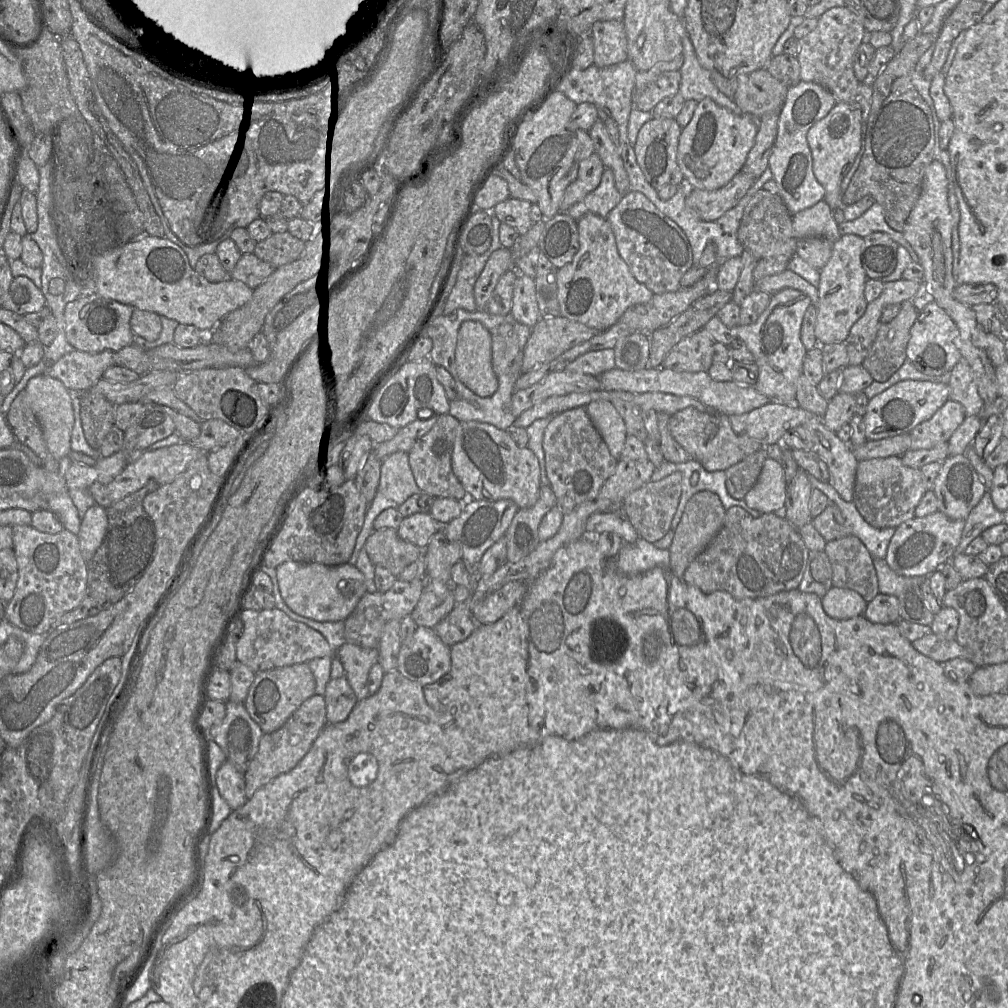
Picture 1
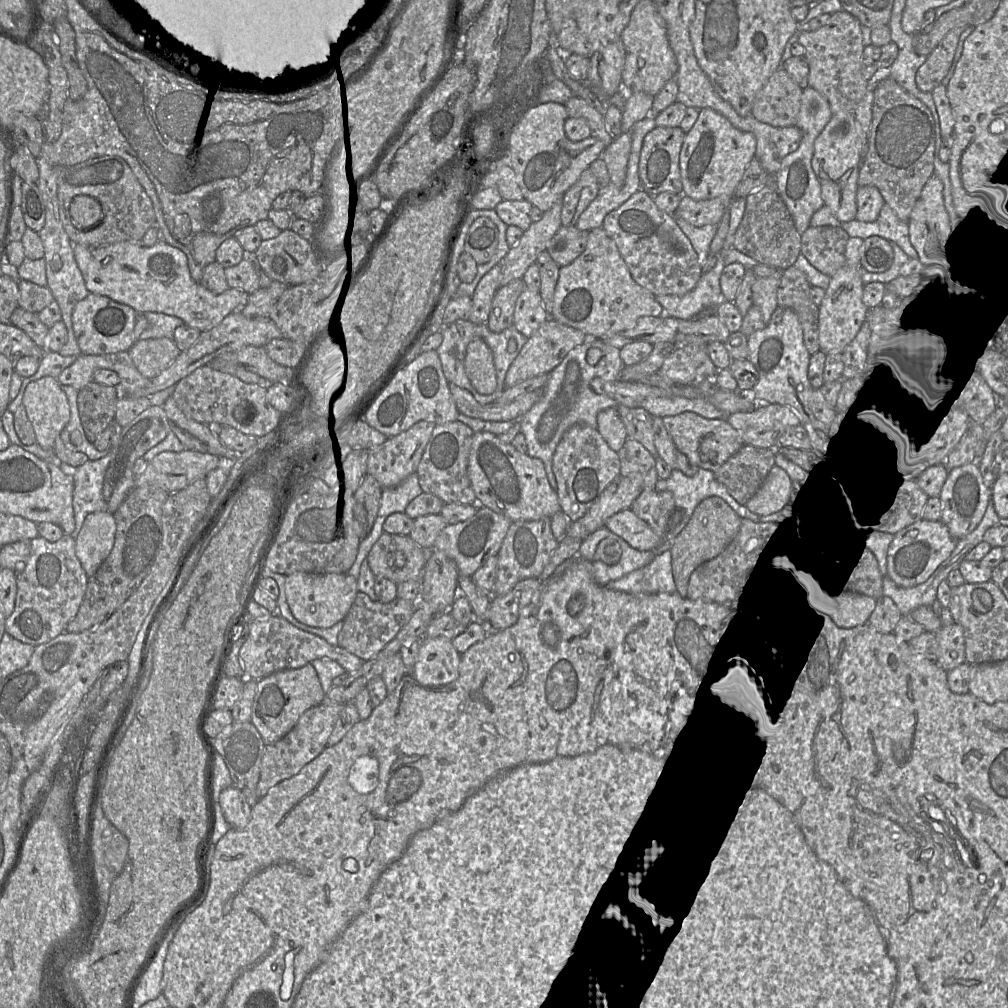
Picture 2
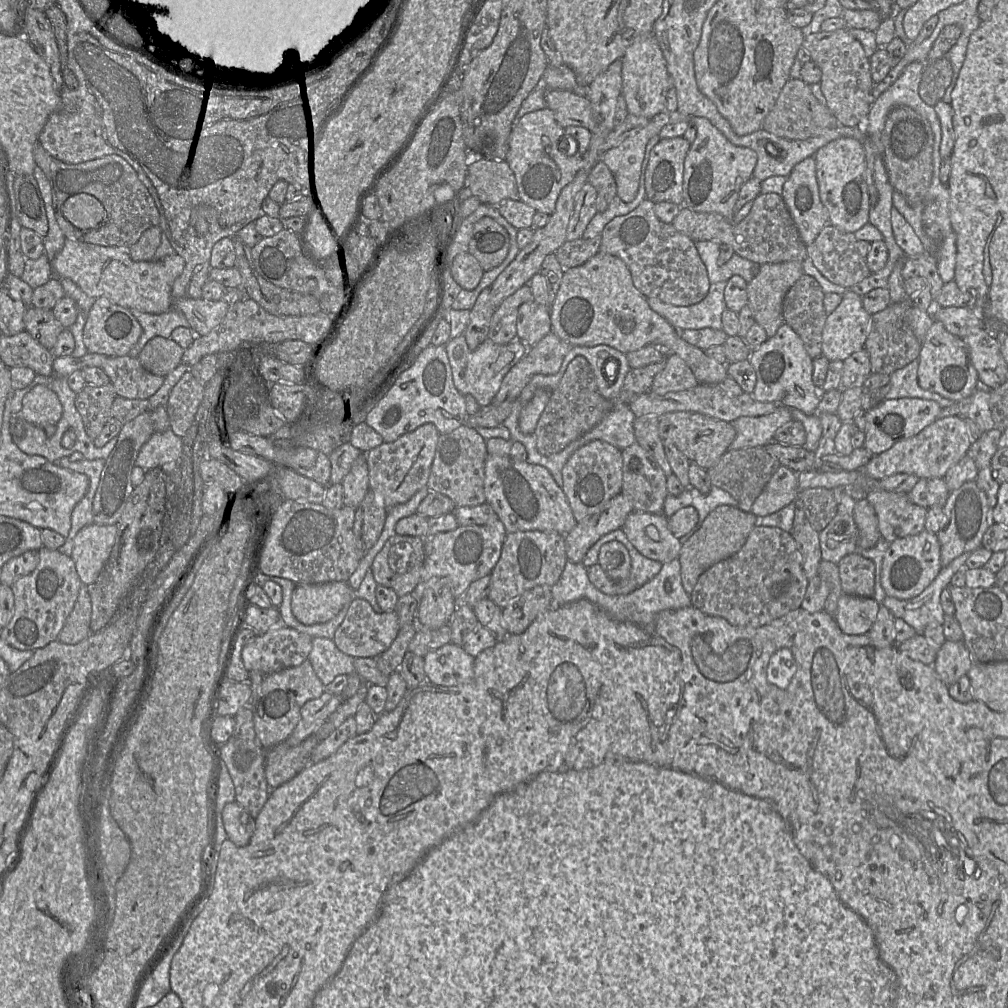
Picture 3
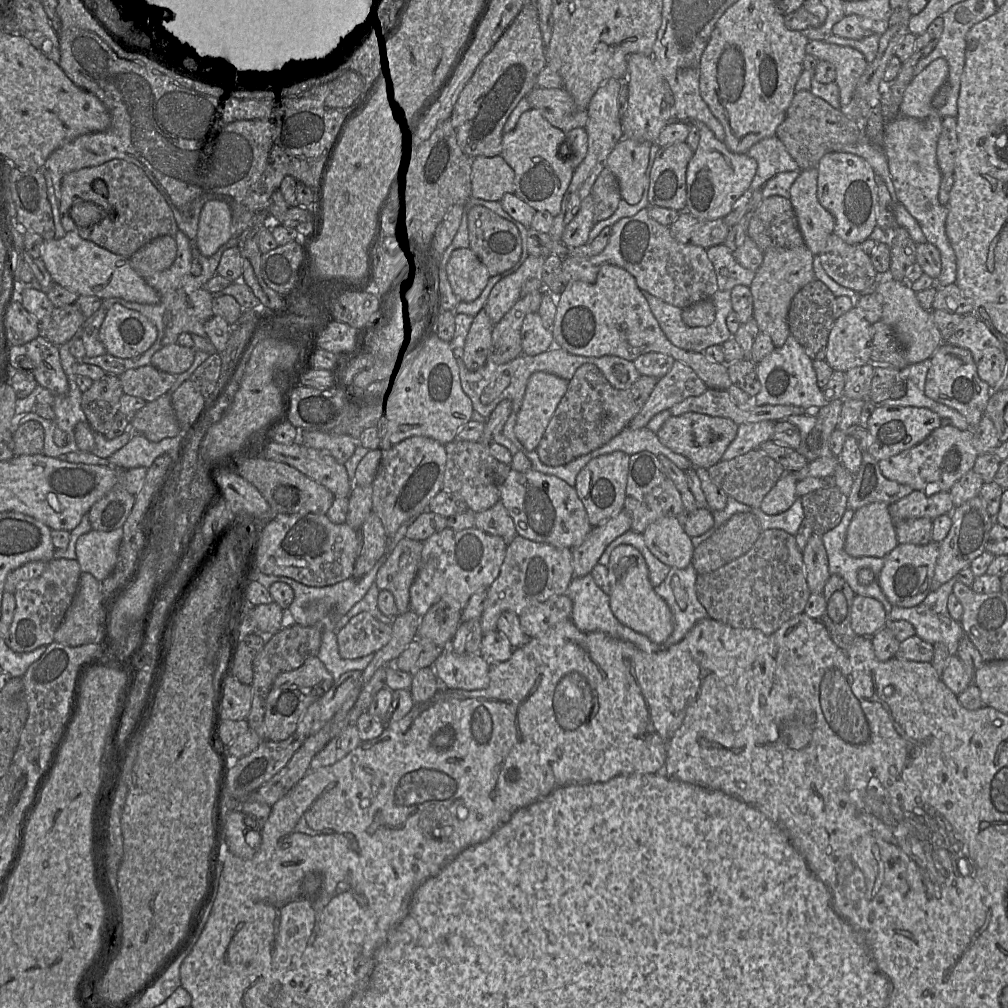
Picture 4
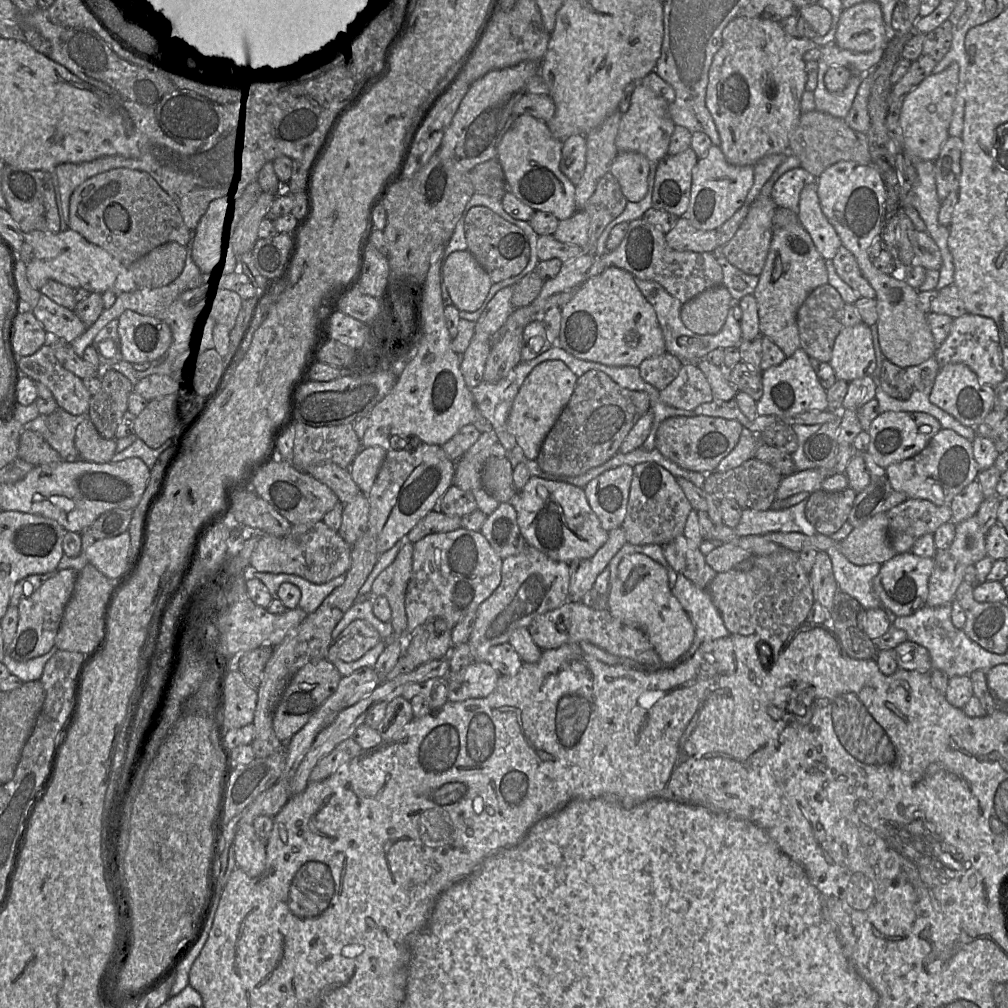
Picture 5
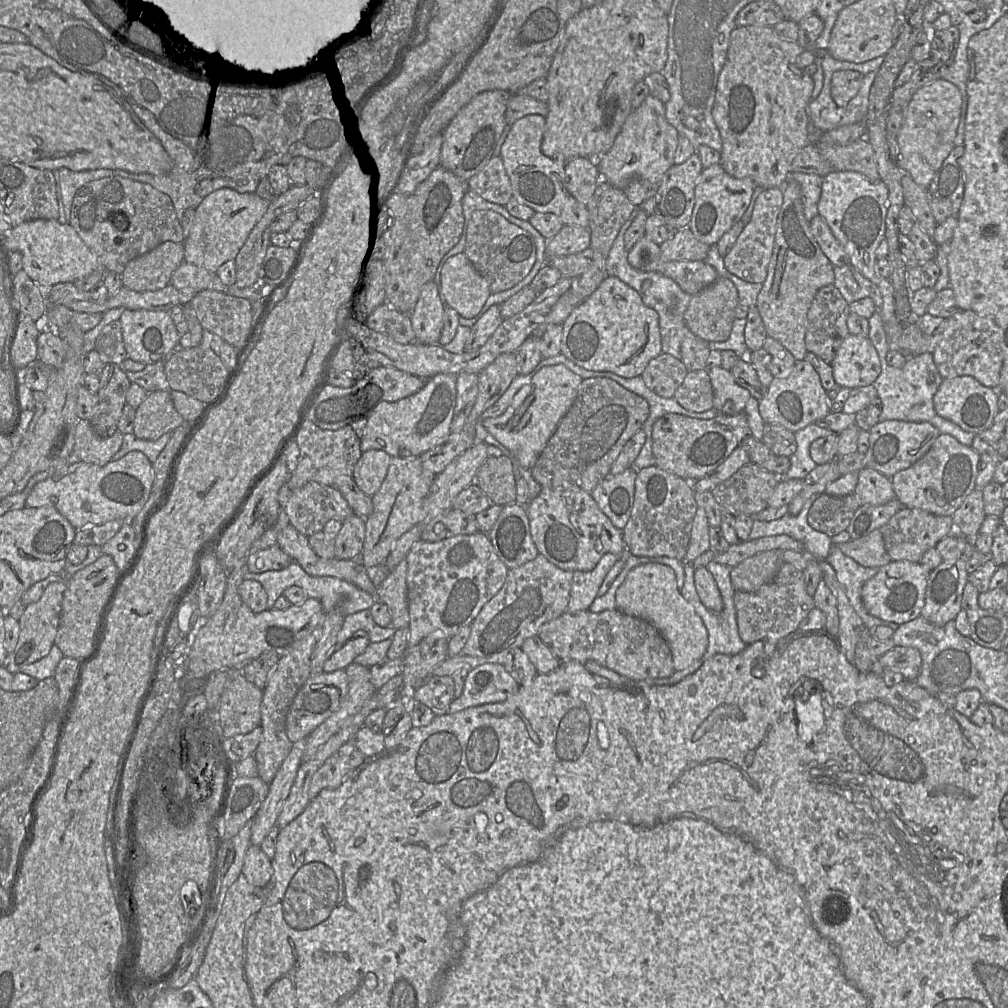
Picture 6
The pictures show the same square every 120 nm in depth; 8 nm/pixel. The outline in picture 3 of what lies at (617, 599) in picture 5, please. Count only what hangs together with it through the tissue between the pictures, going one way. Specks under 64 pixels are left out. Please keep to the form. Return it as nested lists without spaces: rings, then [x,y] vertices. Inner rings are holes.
[[[610,541],[600,550],[599,564],[610,579],[624,580],[630,574],[631,557],[623,543]]]

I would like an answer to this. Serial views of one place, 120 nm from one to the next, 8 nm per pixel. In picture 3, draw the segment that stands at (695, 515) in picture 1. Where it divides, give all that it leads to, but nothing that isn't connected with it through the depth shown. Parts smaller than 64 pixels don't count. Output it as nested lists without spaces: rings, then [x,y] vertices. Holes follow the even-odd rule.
[[[719,505],[713,509],[696,530],[683,544],[678,559],[681,565],[681,580],[684,590],[691,594],[700,575],[714,564],[737,553],[745,544],[751,530],[756,525],[756,517],[752,512],[745,512],[736,506]]]

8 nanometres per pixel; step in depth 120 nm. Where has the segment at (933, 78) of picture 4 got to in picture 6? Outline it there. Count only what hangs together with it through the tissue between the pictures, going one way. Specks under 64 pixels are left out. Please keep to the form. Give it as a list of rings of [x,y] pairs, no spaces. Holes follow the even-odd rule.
[[[939,78],[921,87],[913,95],[907,107],[902,126],[898,132],[898,150],[908,173],[922,187],[929,187],[932,179],[955,146],[954,140],[960,122],[962,95],[953,83]]]

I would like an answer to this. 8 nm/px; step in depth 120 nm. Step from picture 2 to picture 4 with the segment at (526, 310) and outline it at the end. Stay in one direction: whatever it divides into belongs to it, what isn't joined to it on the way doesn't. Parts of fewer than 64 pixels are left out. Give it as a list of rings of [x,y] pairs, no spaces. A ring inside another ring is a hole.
[[[538,312],[528,314],[521,327],[522,352],[535,356],[546,352],[554,346],[554,338],[550,329],[546,328]]]

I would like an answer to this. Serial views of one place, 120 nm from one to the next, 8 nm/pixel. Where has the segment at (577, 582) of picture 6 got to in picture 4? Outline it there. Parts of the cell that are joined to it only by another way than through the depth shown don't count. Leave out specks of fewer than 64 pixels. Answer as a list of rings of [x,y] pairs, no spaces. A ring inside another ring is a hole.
[[[622,510],[602,524],[592,527],[584,541],[571,549],[573,577],[590,574],[606,547],[631,529],[631,517]]]

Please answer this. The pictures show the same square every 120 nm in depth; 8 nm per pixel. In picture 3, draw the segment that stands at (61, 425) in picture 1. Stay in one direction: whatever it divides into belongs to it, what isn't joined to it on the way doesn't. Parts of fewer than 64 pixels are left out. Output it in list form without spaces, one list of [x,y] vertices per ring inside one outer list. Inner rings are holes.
[[[36,385],[23,398],[22,417],[37,427],[57,425],[62,413],[57,394],[48,386]]]

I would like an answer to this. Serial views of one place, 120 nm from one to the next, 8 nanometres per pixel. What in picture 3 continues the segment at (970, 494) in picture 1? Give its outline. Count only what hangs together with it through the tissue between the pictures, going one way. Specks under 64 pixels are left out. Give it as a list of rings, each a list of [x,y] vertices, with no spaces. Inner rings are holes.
[[[968,481],[958,489],[951,491],[944,505],[947,524],[938,533],[940,543],[941,566],[947,566],[951,561],[965,552],[972,552],[982,546],[983,536],[991,525],[991,508],[985,493],[977,486],[976,481]]]

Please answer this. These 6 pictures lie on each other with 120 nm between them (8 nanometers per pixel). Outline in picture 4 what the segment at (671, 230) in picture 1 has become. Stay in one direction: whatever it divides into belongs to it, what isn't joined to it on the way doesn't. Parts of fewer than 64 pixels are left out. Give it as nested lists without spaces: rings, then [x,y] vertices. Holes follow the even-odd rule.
[[[648,207],[643,208],[631,217],[622,218],[611,226],[612,233],[603,251],[589,258],[568,255],[562,260],[561,281],[567,285],[574,281],[594,283],[599,269],[603,265],[615,265],[628,271],[634,278],[641,291],[646,291],[664,302],[687,308],[697,302],[711,299],[719,290],[714,266],[707,256],[705,248],[693,244],[683,244],[673,238],[668,226],[664,226],[649,216]]]

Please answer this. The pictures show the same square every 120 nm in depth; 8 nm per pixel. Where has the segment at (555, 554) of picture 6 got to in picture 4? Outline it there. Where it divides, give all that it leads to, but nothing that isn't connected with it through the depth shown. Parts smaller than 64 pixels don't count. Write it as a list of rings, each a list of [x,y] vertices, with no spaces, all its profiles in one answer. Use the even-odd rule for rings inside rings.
[[[533,469],[523,472],[510,470],[498,489],[499,501],[512,518],[519,536],[557,548],[572,549],[579,546],[592,529],[576,489],[553,475]]]

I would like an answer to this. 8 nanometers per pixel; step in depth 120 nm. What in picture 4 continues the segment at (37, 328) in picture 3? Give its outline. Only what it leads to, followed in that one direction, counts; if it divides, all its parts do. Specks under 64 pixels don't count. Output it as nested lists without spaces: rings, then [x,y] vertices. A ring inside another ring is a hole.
[[[75,303],[55,307],[52,315],[40,321],[40,335],[59,346],[68,343],[82,328],[86,318]]]

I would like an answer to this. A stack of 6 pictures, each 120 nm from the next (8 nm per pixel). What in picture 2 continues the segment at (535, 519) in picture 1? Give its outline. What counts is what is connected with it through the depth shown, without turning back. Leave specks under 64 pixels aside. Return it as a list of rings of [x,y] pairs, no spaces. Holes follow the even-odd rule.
[[[549,517],[533,521],[512,522],[497,554],[498,567],[493,596],[506,595],[522,580],[539,578],[558,544],[559,541],[553,536]]]

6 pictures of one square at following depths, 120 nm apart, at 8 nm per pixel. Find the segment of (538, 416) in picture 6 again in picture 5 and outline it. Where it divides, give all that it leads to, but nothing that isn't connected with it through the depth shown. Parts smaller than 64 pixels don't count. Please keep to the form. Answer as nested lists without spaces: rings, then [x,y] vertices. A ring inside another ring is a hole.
[[[560,360],[537,365],[524,380],[512,404],[507,429],[530,460],[536,460],[542,443],[569,402],[577,376]]]

